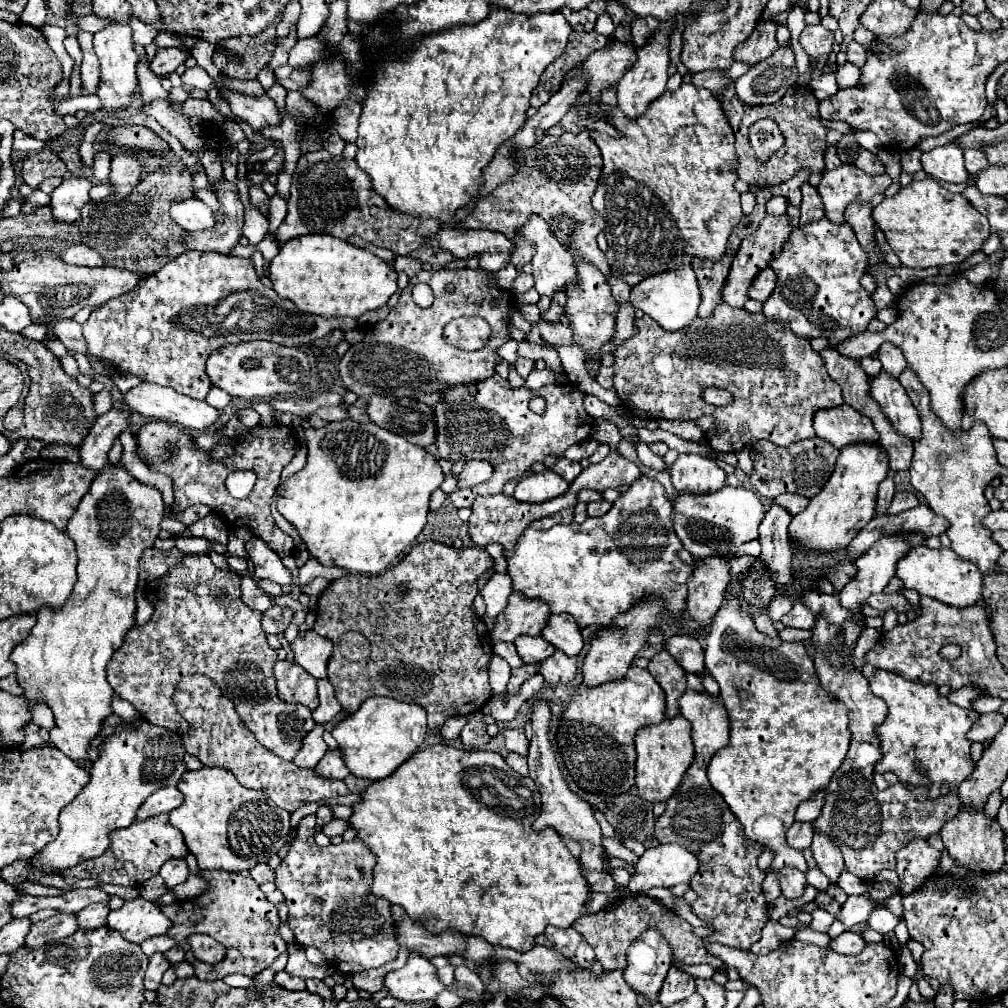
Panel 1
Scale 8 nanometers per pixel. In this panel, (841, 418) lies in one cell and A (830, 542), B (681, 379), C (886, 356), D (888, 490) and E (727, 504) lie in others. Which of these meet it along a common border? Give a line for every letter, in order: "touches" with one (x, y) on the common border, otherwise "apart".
A: touches (858, 442)
B: touches (817, 411)
C: apart
D: apart
E: apart

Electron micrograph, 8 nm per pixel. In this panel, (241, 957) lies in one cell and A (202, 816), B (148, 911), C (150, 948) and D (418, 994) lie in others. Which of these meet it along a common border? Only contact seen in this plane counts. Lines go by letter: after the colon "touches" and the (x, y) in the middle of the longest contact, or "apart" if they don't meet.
A: touches (220, 869)
B: touches (166, 917)
C: touches (171, 938)
D: apart

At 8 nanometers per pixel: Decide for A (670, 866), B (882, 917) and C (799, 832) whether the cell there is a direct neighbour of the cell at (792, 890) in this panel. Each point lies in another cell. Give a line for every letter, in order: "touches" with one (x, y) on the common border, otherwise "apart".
A: apart
B: apart
C: apart

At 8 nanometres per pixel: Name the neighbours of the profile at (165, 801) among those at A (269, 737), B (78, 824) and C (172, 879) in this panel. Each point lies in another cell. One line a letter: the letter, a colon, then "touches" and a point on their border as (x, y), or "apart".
A: apart
B: touches (150, 795)
C: apart

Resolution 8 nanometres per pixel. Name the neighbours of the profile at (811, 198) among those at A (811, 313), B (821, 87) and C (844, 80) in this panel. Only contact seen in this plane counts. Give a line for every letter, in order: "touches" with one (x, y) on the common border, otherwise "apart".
A: touches (811, 221)
B: apart
C: apart

